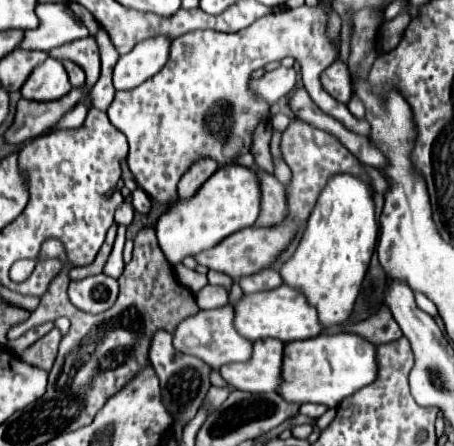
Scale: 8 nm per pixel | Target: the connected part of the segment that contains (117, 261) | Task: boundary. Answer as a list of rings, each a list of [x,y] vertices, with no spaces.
[[[118,227],[113,251],[111,251],[109,261],[103,269],[103,273],[111,273],[115,279],[123,273],[123,267],[125,267],[125,263],[123,263],[123,245],[125,245],[125,227]]]

